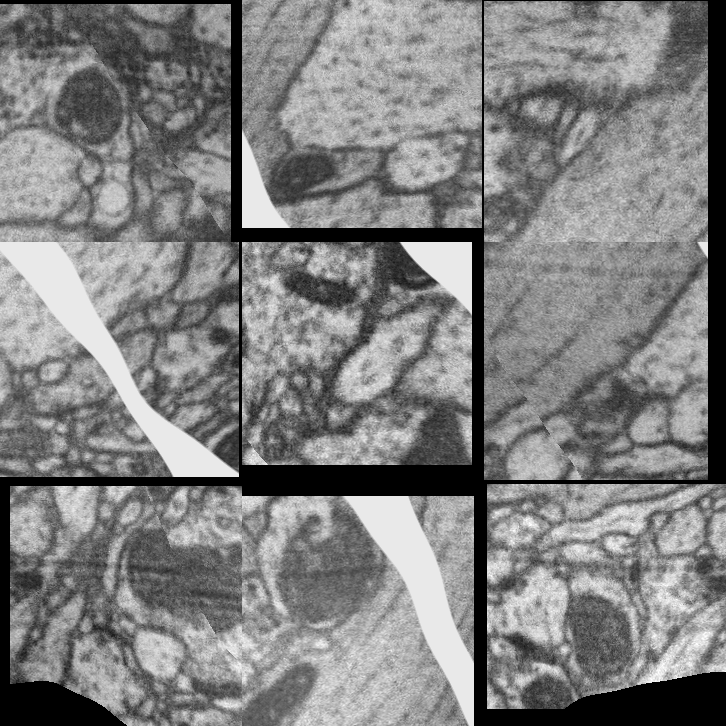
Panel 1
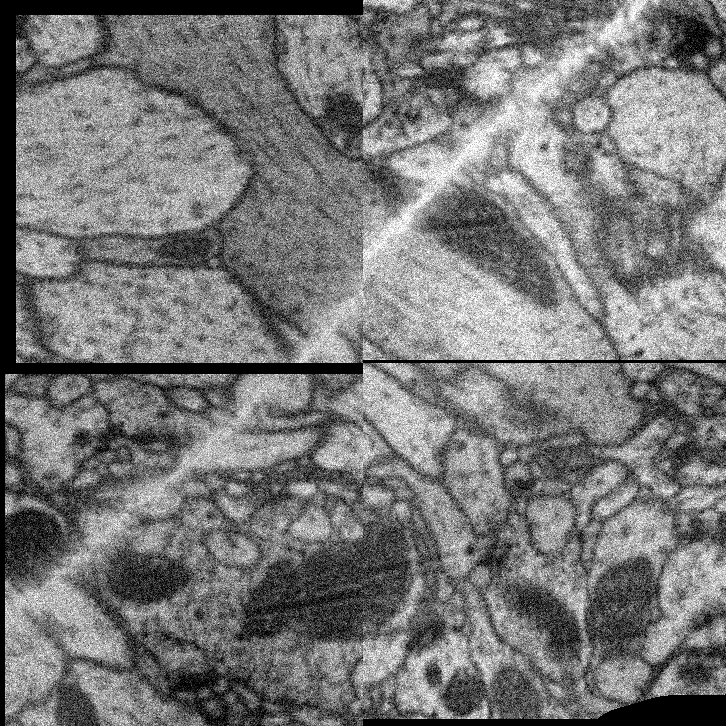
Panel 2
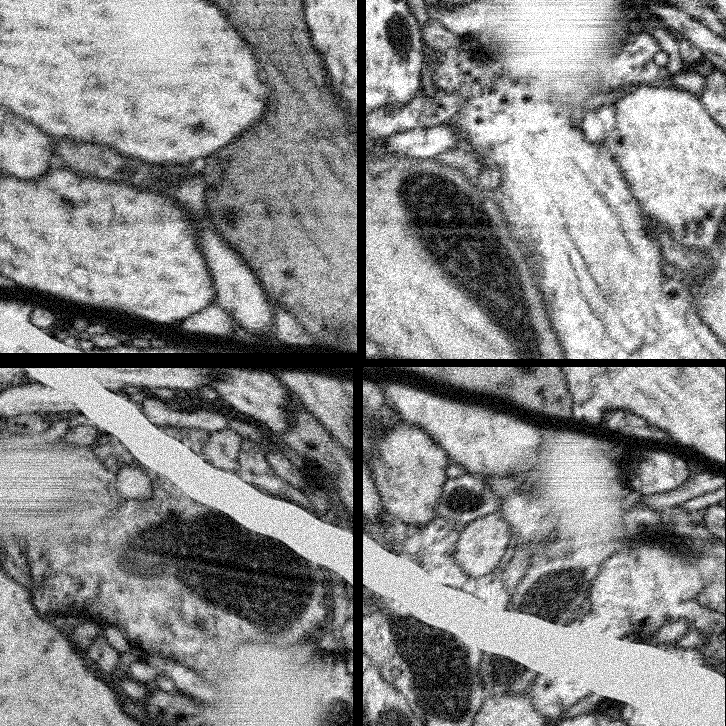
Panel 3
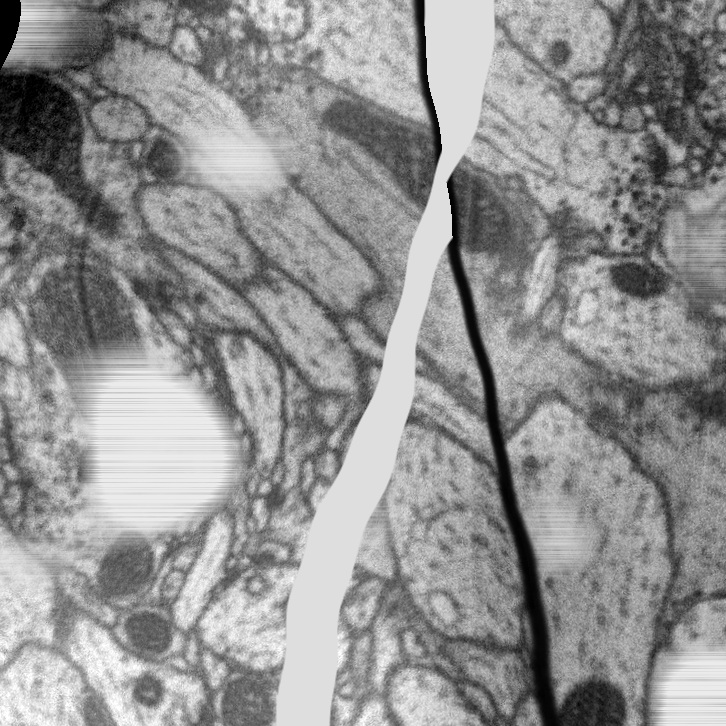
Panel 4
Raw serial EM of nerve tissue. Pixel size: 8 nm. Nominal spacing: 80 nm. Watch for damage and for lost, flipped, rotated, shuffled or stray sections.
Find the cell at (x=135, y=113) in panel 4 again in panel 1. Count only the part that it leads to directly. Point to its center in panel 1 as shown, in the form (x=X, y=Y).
(x=682, y=535)

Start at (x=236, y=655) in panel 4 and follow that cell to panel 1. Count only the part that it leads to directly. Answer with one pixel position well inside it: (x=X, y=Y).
(x=185, y=358)

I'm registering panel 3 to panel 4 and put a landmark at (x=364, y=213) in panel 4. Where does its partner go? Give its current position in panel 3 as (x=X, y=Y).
(x=424, y=338)

